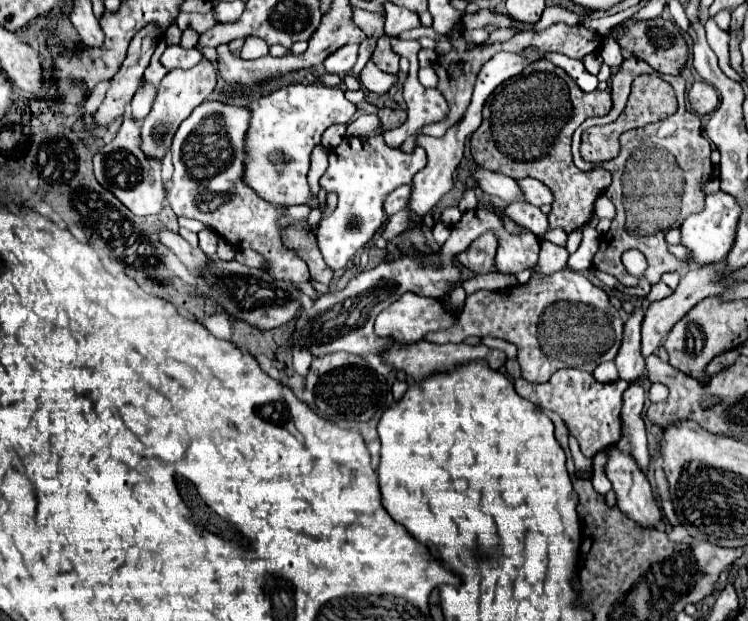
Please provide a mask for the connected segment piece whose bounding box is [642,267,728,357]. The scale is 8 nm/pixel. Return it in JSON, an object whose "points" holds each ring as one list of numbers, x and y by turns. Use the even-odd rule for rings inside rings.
{"points":[[694,267,690,269,682,279,680,279,680,285,676,287,676,291,662,299,662,301,654,301,650,303,646,315,644,315,644,323,642,323,642,355,648,357,652,353,656,353,656,349,664,343,666,335,670,333,670,329,694,307,698,305,702,299,706,297,714,297,716,291,722,291,722,287,728,287,724,281,716,281,716,273,718,269,716,267],[694,273,694,277,692,277]]}

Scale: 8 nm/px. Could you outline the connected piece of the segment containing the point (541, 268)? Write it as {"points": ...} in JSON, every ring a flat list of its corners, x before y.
{"points":[[544,241,540,247,540,259,532,267,532,271,542,273,542,275,552,275,552,273,564,269,566,261,568,261,568,251,564,247,558,247,558,245]]}

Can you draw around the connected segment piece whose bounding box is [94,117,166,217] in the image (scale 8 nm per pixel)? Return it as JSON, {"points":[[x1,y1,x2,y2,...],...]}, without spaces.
{"points":[[124,117,124,123,116,135,116,139,108,145,104,145,96,155,94,155,94,175,96,181,108,189,116,199,120,199,122,205,126,205,134,215,146,217,160,213,164,201,166,201,166,191,162,187,160,179,160,163,150,163,140,151,140,121,134,121,132,117]]}

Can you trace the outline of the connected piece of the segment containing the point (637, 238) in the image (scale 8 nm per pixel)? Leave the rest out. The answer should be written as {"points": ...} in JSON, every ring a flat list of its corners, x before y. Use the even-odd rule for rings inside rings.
{"points":[[628,57,622,61,618,71,612,75,612,95,614,95,614,107,608,115,598,117,598,119,586,119,572,137,572,155,574,155,574,165,582,171,592,171,592,169,606,169,612,173,612,185,608,187,608,197,616,205,616,219,612,221,610,231,600,237,600,249,594,255,594,267,600,271,606,271,614,275,622,285,634,287,638,285,638,277,630,275,624,265,622,265,622,253,628,249,638,249,646,255,648,269,644,271,644,277,650,283,660,281,660,275,666,271,676,271,684,269,686,261,676,259,672,253,668,253,666,245,666,231,680,227,682,219,690,213,698,213,704,207,704,189,702,185,708,181,712,173,710,165,710,153,712,147,708,139,702,137,700,133,700,117,696,113,690,113,686,109,686,83,680,75,668,75,668,83,674,87,676,97,678,97,678,113,672,115,670,119,662,119,662,123,650,123,650,127,642,127,638,131,626,131,620,135,620,155,612,161,606,163,586,163,580,157,580,135,584,129,592,125,604,125,612,123,620,117,620,113,626,107,628,95,630,95,630,85,634,77,642,73,656,73,646,61,638,57]]}

